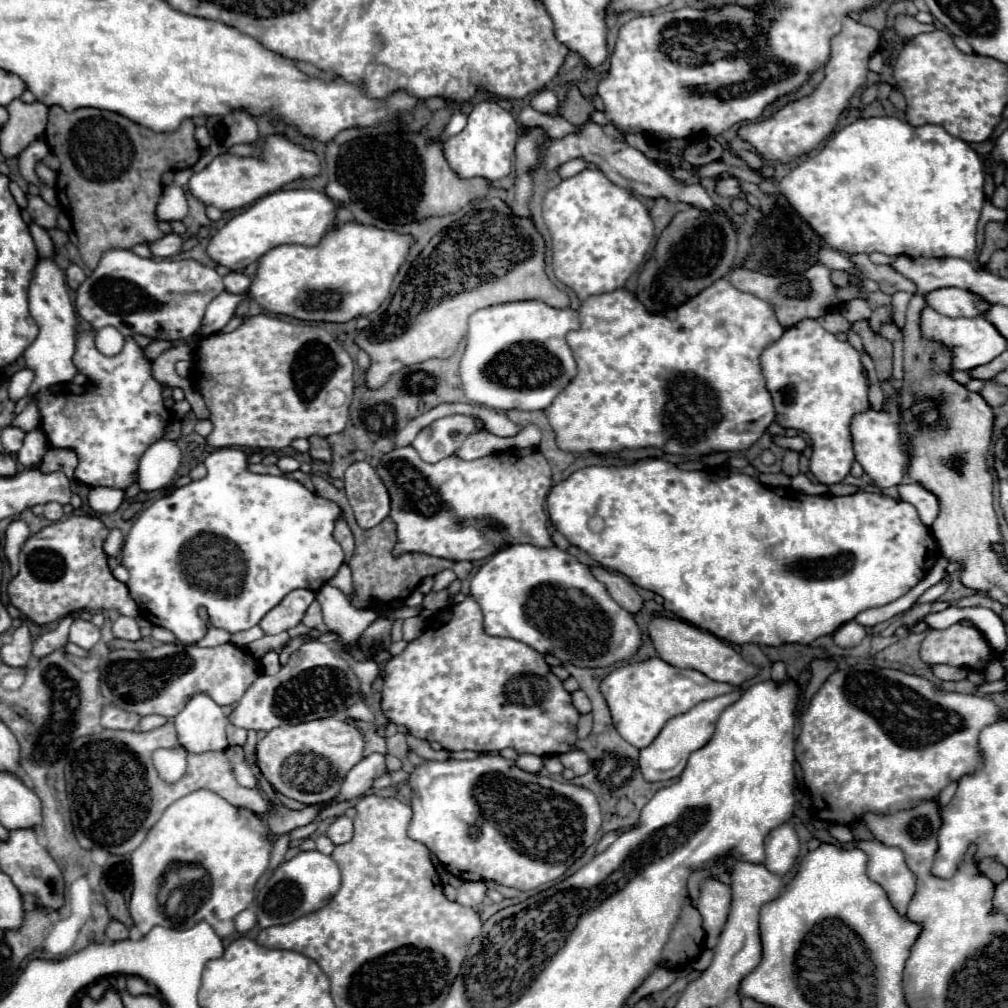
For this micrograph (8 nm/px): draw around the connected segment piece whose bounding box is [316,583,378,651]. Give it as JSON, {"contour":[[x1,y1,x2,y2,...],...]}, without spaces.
{"contour":[[328,583,316,593,316,601,322,605,324,623,328,631,338,635,338,643,346,651,358,647,358,639,362,631,366,631,366,627,374,619,378,619,378,611,356,609,340,589]]}

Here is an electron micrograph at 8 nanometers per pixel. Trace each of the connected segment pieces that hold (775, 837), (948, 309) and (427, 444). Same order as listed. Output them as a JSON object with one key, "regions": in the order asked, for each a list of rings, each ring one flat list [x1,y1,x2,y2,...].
{"regions":[[[784,823,774,831,770,831,770,835,764,841,764,849,766,849,764,861,766,869,776,875,788,873,800,855,800,839,792,823]],[[956,287,934,289,926,293,924,299,928,307,946,317,978,317,990,307,990,303,980,295]],[[448,415,424,427,412,441,412,447,424,461,436,463,454,455,464,439,476,431,478,427,474,427,474,419,468,415]]]}

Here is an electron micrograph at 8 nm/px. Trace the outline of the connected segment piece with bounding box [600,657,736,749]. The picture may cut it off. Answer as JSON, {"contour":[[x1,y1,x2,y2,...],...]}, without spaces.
{"contour":[[660,657,648,659,644,663,618,667,600,683,600,691,612,711,616,731,630,745,638,749,648,747,658,737,660,729,664,727,668,719,684,715,686,711,690,711,696,703,704,699,712,699,734,689,736,687,728,683,710,681,706,675,694,669,678,669,674,665,668,665]]}

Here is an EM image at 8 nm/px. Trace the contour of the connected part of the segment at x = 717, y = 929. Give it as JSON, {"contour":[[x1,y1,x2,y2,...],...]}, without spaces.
{"contour":[[704,879,700,883,700,897,696,903,696,909,702,915,702,929,704,929,704,945,714,947,718,941,718,935,722,933,722,927,728,919,732,901,732,891,728,885,716,881,716,879]]}

